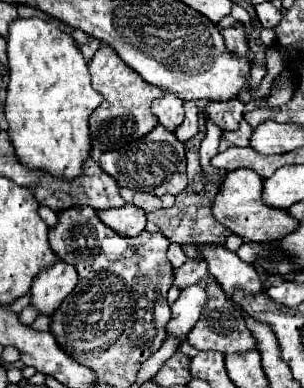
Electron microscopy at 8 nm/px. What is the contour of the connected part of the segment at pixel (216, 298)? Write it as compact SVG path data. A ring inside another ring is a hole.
M209 275L203 277L205 283L209 283L209 301L199 317L199 321L195 323L195 327L191 329L191 333L187 335L189 345L193 345L199 351L209 351L209 349L217 349L221 353L243 353L249 349L255 349L255 339L251 337L249 329L245 327L243 317L239 315L239 311L235 309L235 305L227 299L227 295L223 293L223 289L219 287L219 283Z

